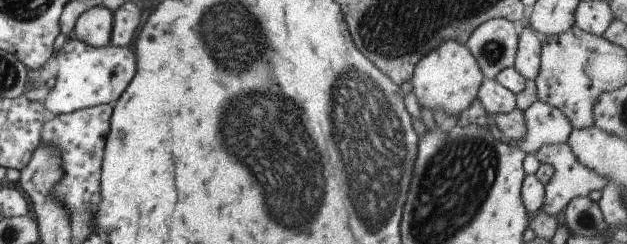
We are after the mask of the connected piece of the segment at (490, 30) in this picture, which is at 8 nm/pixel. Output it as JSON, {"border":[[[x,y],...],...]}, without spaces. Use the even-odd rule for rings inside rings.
{"border":[[[495,18],[474,29],[466,45],[483,77],[494,79],[501,69],[513,67],[517,39],[509,21]]]}

